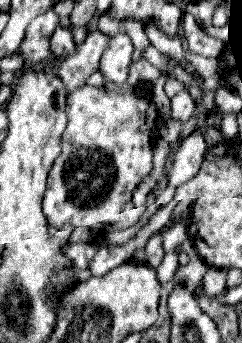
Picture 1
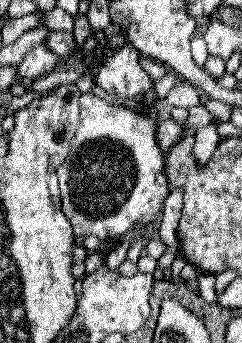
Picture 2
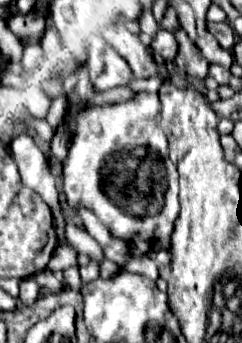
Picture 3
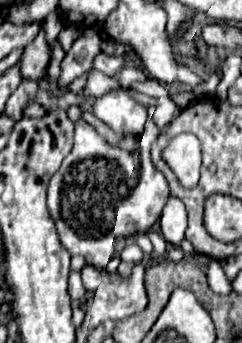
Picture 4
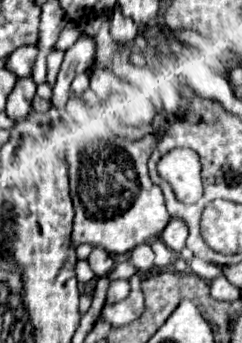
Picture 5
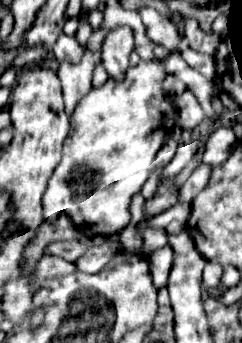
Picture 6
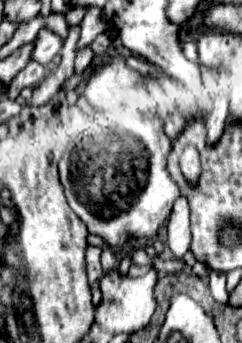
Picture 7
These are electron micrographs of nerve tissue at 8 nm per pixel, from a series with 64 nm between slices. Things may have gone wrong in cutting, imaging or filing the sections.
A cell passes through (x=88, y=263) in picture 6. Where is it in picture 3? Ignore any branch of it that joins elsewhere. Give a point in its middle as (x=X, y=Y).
(x=142, y=265)

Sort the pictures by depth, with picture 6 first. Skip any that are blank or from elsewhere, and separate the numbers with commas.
6, 1, 3, 2, 7, 4, 5

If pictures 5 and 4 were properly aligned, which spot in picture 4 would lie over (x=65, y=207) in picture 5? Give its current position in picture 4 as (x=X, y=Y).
(x=49, y=226)

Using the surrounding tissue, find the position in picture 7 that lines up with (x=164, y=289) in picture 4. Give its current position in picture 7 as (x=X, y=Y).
(x=166, y=300)

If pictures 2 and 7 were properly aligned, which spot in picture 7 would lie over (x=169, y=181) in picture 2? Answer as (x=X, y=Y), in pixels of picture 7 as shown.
(x=180, y=175)

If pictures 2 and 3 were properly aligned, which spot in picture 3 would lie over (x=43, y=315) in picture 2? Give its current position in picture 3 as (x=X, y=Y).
(x=190, y=322)

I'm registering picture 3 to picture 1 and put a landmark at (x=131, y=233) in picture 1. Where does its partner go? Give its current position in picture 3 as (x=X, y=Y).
(x=118, y=242)

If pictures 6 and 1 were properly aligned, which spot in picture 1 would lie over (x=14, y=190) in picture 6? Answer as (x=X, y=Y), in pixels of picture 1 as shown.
(x=12, y=187)

